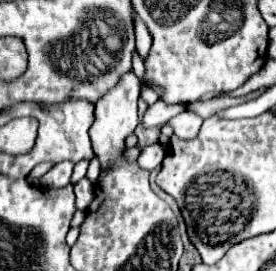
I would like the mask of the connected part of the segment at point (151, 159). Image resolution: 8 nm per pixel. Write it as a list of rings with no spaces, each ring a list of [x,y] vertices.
[[[150,144],[146,148],[142,148],[142,154],[138,158],[138,164],[142,166],[144,170],[154,170],[162,164],[166,156],[166,148],[160,146],[160,144]]]

